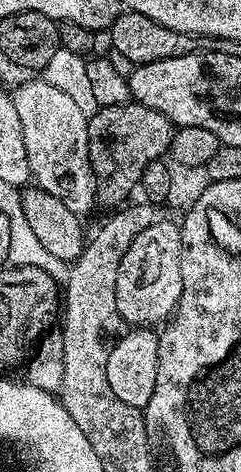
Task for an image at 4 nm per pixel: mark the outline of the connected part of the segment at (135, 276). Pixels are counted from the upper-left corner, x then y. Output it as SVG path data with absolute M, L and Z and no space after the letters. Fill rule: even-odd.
M161 220L142 228L134 244L118 264L116 311L132 328L156 328L167 323L176 313L182 296L182 236L174 221ZM129 322L129 323L128 323ZM160 322L160 323L159 323Z

